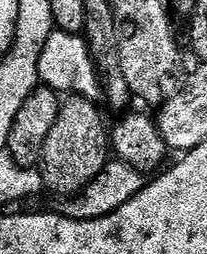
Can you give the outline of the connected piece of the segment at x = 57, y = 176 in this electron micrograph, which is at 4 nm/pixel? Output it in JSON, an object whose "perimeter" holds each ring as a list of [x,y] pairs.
{"perimeter":[[[75,96],[61,101],[58,118],[46,138],[38,163],[49,191],[64,194],[60,196],[81,194],[110,161],[110,130],[107,125],[104,127],[98,106],[95,101]]]}

